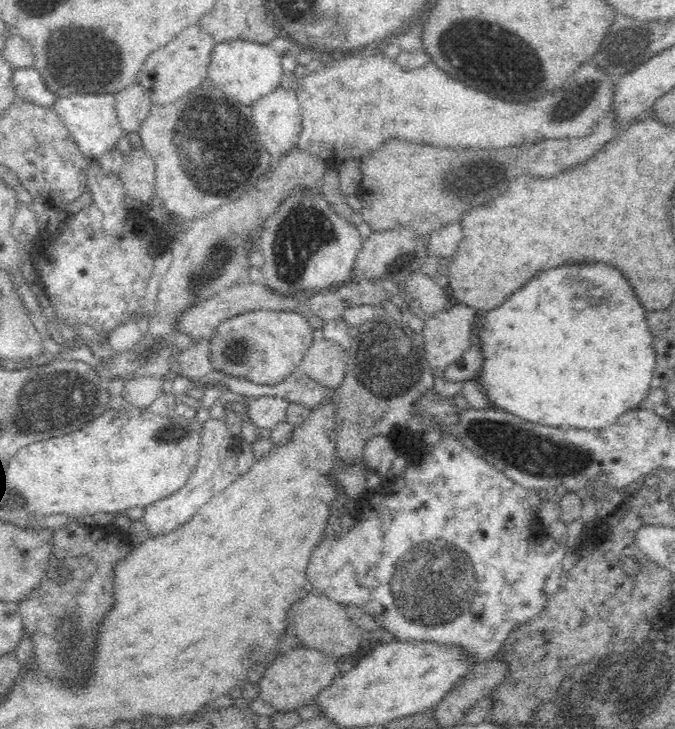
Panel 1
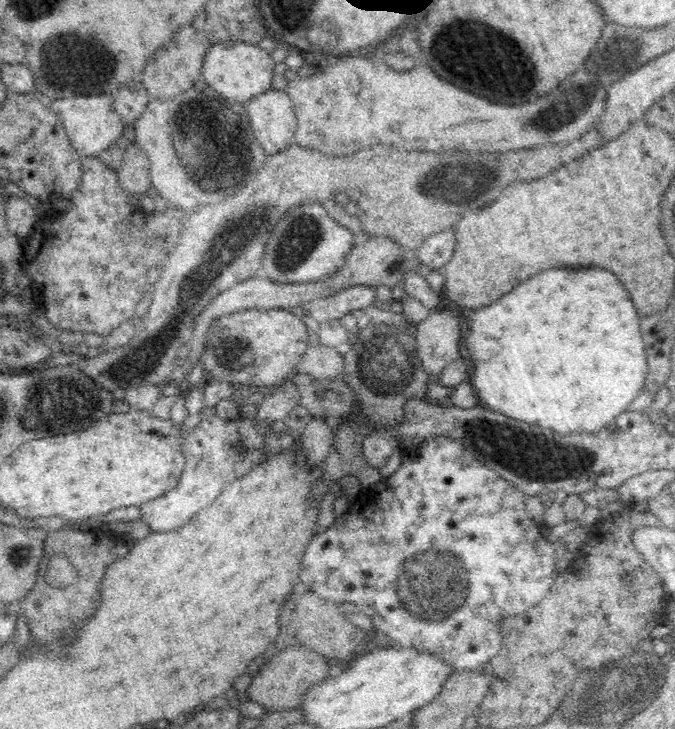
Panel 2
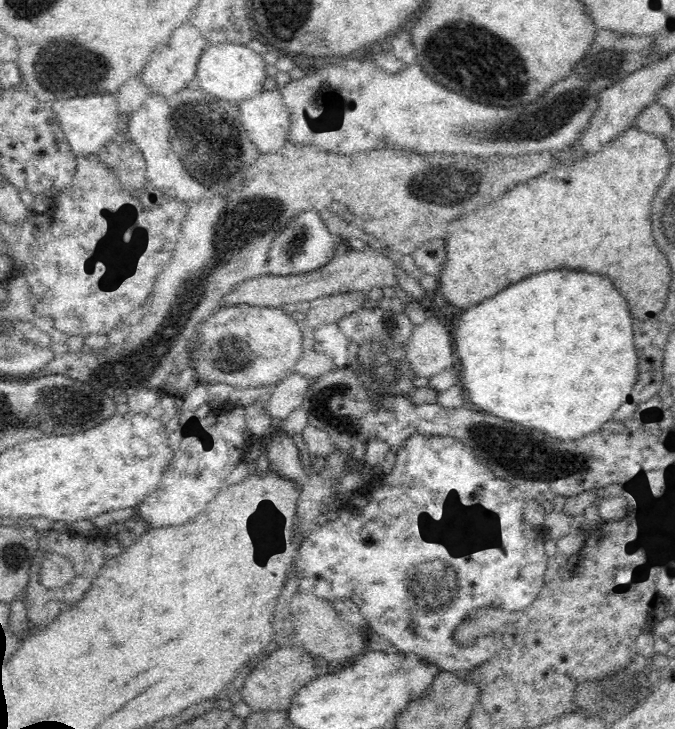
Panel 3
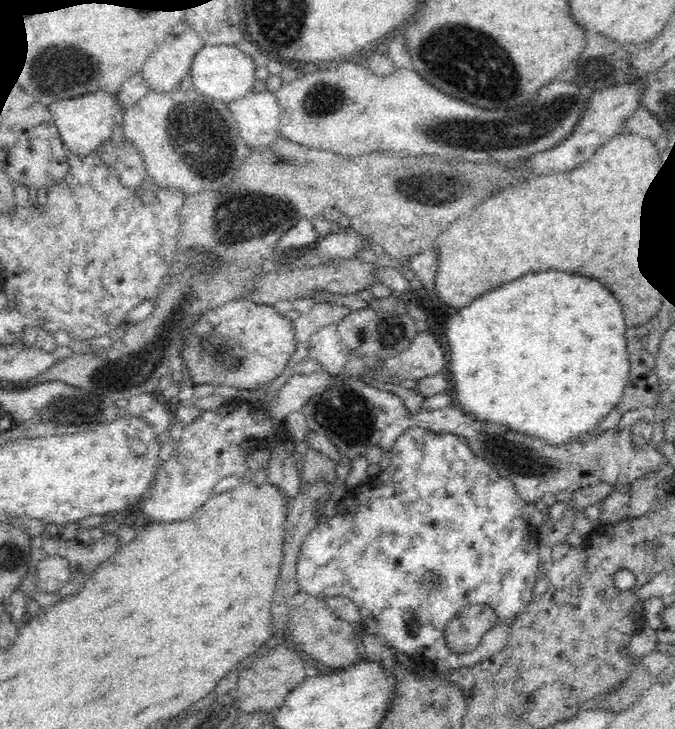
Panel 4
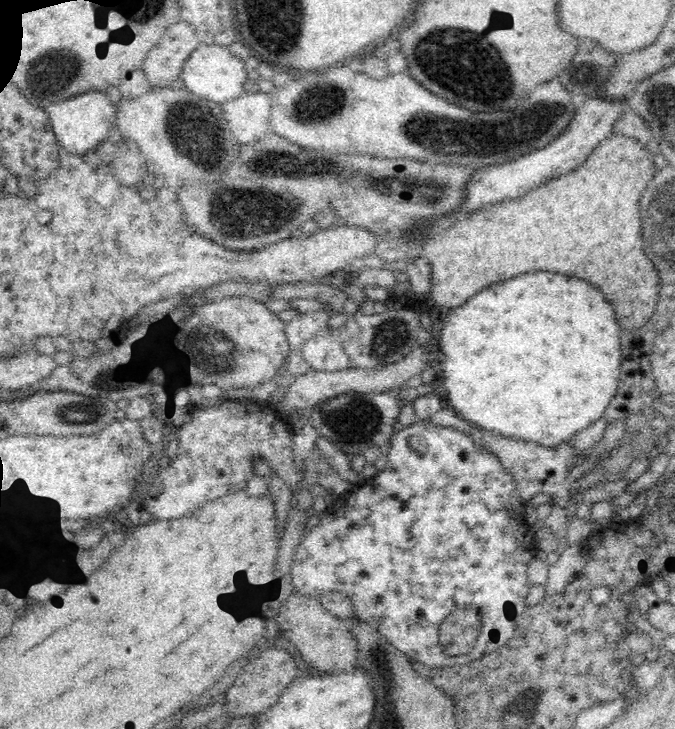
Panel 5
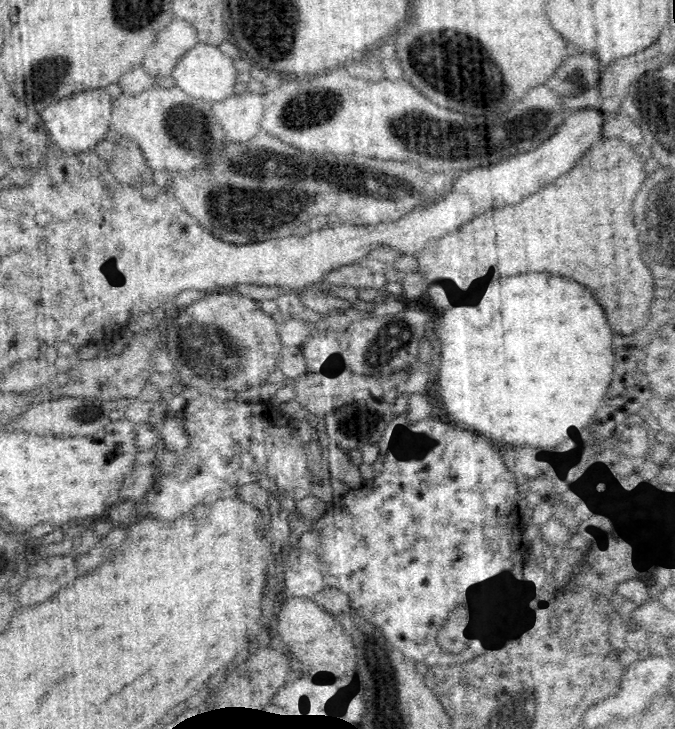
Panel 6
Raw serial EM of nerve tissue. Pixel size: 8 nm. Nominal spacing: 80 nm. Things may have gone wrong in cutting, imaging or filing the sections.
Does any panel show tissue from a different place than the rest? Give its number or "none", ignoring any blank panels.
none

